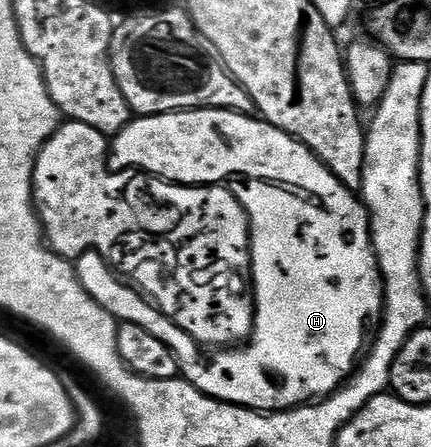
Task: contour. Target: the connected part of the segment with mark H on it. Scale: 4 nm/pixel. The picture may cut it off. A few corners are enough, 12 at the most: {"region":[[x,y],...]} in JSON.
{"region":[[258,116],[135,117],[115,171],[228,184],[266,322],[204,352],[97,252],[73,268],[217,402],[295,410],[386,306],[370,214]]}

